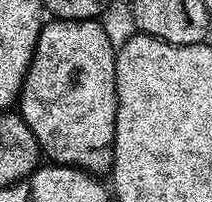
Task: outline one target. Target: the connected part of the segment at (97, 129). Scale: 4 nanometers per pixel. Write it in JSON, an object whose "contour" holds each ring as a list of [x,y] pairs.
{"contour":[[[55,19],[43,22],[42,32],[36,41],[34,56],[30,62],[30,68],[26,70],[26,76],[22,82],[22,92],[16,100],[17,114],[32,129],[32,133],[38,142],[38,150],[46,155],[51,164],[64,167],[78,167],[81,171],[88,171],[95,177],[102,177],[110,170],[114,163],[114,130],[116,129],[116,113],[118,112],[118,94],[116,93],[116,43],[110,40],[110,35],[101,27],[98,19]]]}

